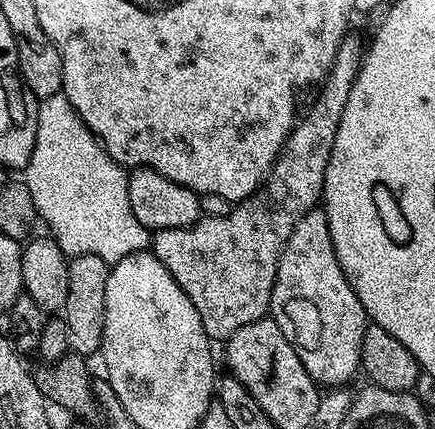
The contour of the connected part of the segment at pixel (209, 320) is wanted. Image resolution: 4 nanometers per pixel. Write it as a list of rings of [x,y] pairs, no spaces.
[[[355,34],[345,36],[338,46],[338,54],[328,71],[328,77],[319,85],[320,97],[313,102],[312,109],[305,116],[303,113],[299,117],[268,171],[268,179],[258,191],[239,201],[228,216],[204,216],[190,228],[167,228],[151,237],[152,255],[162,262],[162,266],[166,266],[166,270],[170,270],[174,282],[178,282],[190,302],[194,302],[202,318],[202,326],[213,341],[227,341],[229,336],[242,330],[242,326],[250,326],[250,322],[269,315],[272,287],[282,250],[290,234],[294,234],[294,226],[298,226],[304,215],[321,203],[326,166],[330,162],[330,150],[334,150],[334,134],[338,134],[338,122],[342,122],[342,110],[346,110],[346,98],[350,98],[350,90],[358,78],[360,65],[364,63],[365,51],[366,40]]]

